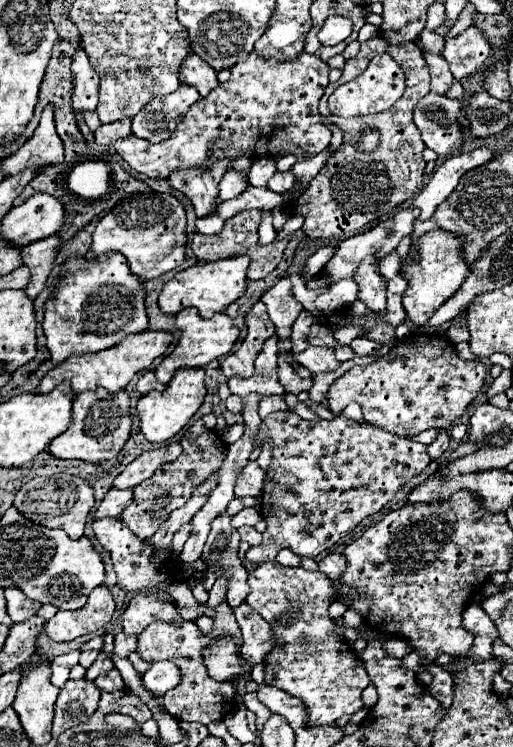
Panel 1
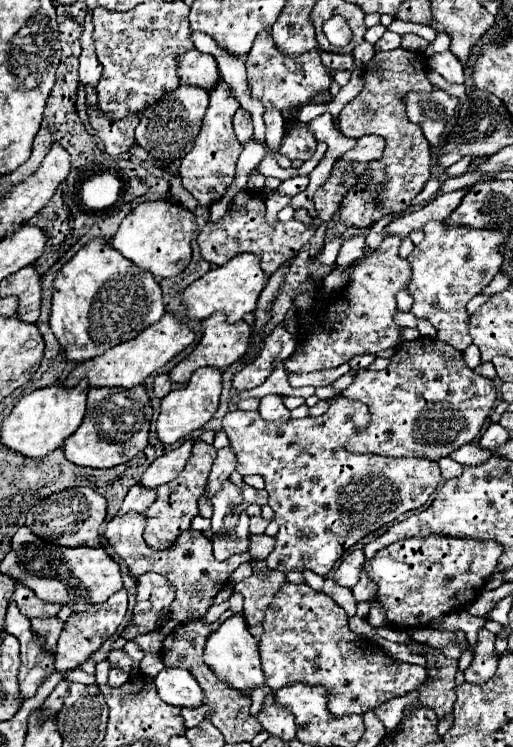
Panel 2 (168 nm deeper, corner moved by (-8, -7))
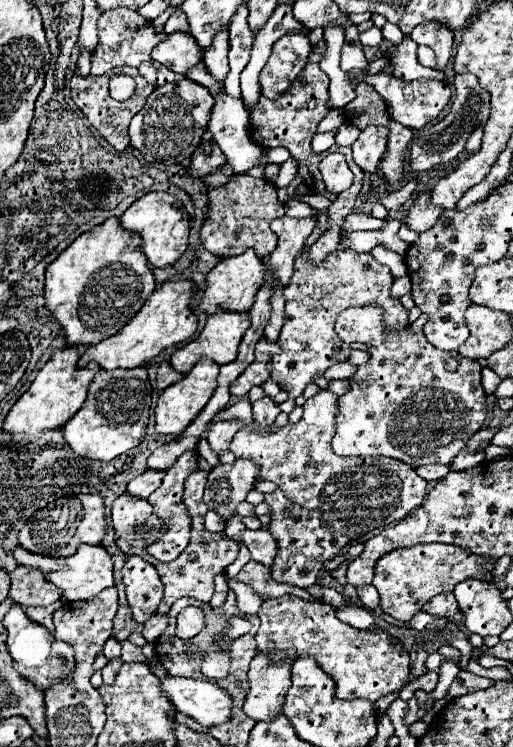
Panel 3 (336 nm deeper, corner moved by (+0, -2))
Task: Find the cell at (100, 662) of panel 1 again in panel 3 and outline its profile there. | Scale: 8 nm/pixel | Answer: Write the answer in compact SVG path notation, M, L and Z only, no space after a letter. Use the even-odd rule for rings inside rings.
M122 641L122 659L124 661L146 661L146 655L142 653L142 647L136 647L130 641Z

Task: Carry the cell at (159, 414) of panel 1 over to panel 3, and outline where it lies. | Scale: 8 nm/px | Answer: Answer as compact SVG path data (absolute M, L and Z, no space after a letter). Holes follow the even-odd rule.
M200 359L194 369L178 383L172 383L170 387L166 387L156 403L156 431L158 433L168 433L168 435L178 435L182 433L192 421L194 417L204 409L204 405L210 401L214 389L216 389L216 377L218 377L220 367L214 361L208 359Z

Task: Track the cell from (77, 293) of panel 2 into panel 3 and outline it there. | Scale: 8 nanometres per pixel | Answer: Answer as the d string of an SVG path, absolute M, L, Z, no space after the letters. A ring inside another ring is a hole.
M110 217L102 225L96 225L94 229L82 233L76 237L68 249L64 249L56 261L52 261L46 267L46 287L44 287L44 299L52 315L60 321L60 325L66 331L66 339L70 345L96 345L106 337L112 337L118 333L136 311L140 311L142 303L150 297L150 293L156 287L152 269L148 265L148 259L144 253L140 253L140 235L134 231L126 231L120 223L120 219Z

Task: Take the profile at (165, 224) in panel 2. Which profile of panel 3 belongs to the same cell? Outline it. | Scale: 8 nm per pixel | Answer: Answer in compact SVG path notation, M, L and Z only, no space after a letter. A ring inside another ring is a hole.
M146 193L136 203L132 203L120 217L120 223L128 231L136 231L142 237L142 253L148 257L152 267L166 267L180 259L188 247L190 217L184 205L170 193Z

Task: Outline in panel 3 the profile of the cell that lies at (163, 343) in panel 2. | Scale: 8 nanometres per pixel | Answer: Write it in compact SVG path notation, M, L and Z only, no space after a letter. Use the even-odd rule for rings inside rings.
M190 279L164 281L152 291L152 295L148 297L148 303L144 303L144 307L116 335L100 341L94 347L88 347L88 351L80 357L80 365L86 365L88 361L96 361L106 371L112 371L118 367L134 369L140 365L148 365L162 349L190 339L198 327L198 317L190 309L194 293L196 293L196 287Z

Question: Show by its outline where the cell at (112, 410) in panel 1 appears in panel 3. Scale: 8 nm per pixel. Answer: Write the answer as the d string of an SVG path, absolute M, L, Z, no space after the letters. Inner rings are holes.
M146 365L136 369L98 371L84 407L62 427L68 445L74 453L98 461L112 461L114 457L134 449L146 435L150 395L152 385L148 381Z

